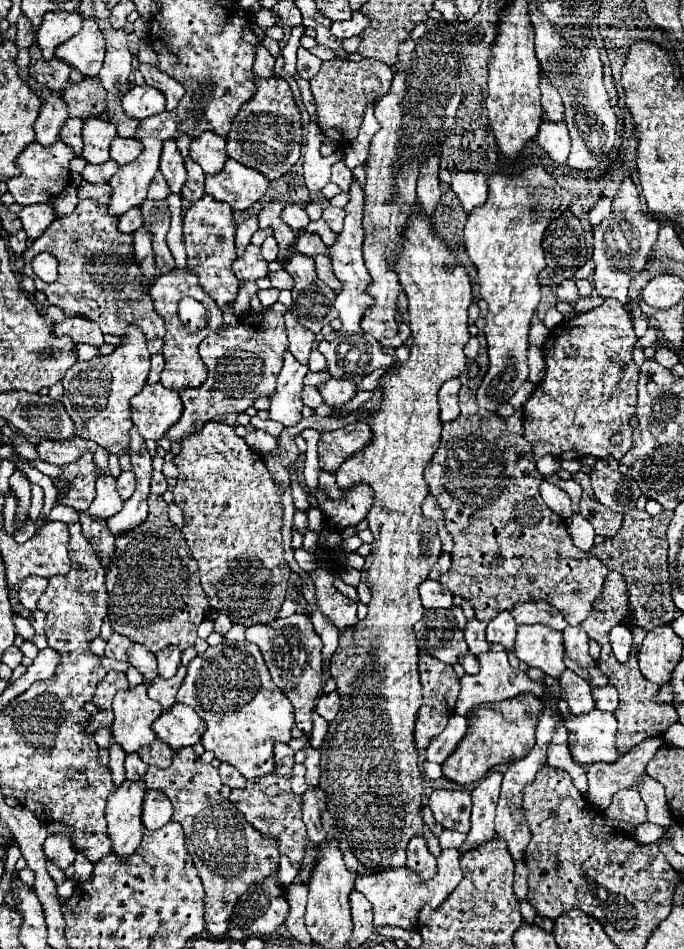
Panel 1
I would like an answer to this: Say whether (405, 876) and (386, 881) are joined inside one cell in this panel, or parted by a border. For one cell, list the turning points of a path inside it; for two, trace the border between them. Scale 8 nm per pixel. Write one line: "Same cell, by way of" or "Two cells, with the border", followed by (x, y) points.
Same cell, by way of (395, 878)

